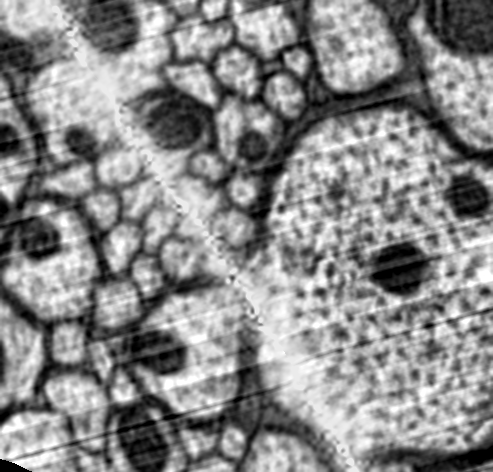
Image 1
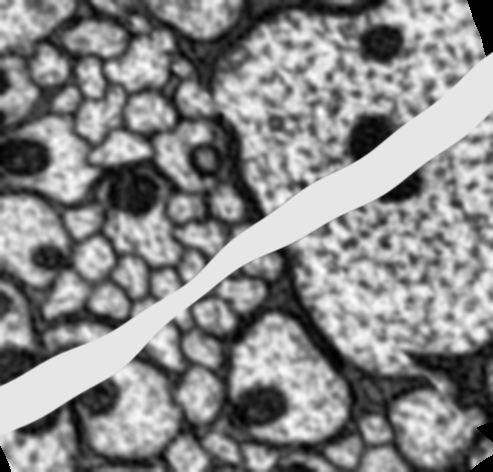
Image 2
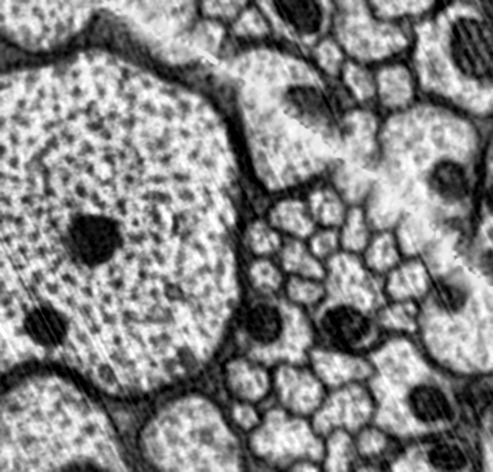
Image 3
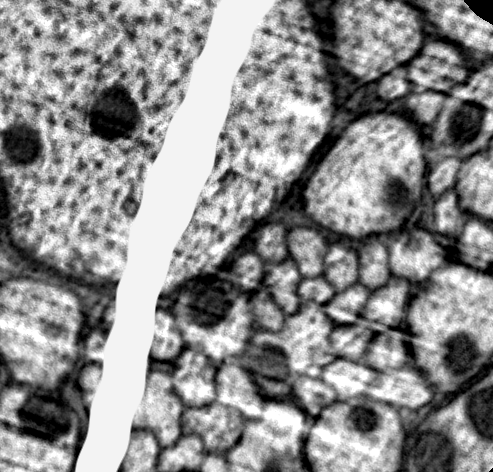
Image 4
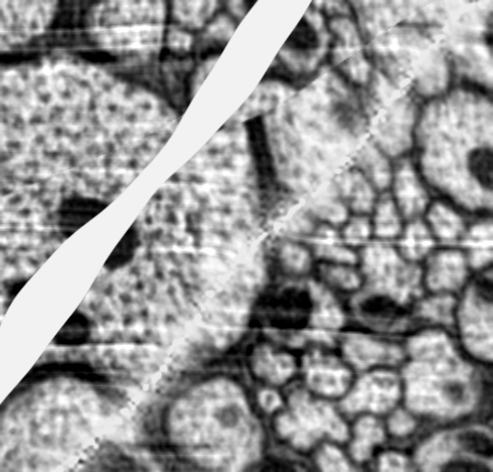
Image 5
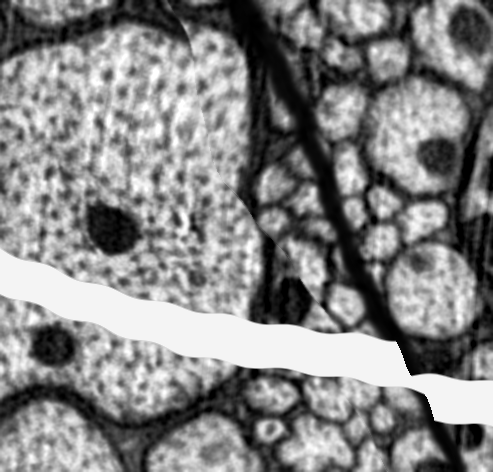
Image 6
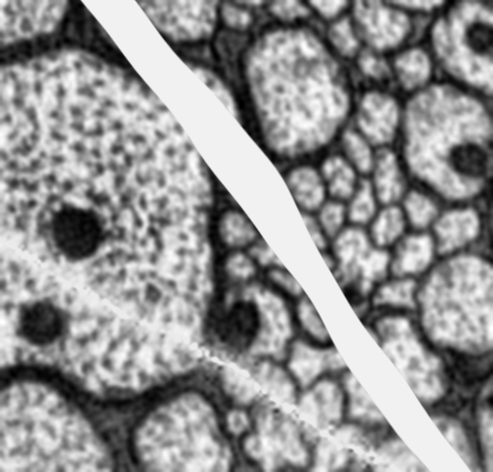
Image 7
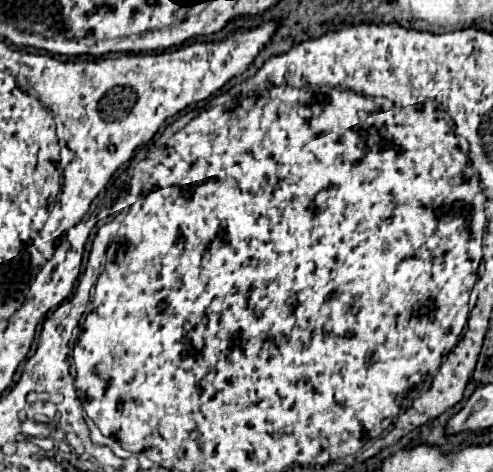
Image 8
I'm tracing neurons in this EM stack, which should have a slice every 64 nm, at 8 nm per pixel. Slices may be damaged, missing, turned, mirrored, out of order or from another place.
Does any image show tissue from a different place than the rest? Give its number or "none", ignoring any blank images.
8

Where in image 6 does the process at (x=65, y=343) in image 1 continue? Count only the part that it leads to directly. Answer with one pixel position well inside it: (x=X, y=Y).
(x=388, y=58)

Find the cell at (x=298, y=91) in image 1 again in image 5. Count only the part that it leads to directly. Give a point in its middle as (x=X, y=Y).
(x=272, y=365)

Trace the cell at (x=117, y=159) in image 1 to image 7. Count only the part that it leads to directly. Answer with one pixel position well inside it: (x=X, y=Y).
(x=413, y=256)

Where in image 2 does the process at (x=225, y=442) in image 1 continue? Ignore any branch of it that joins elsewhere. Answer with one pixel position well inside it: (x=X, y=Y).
(x=375, y=430)

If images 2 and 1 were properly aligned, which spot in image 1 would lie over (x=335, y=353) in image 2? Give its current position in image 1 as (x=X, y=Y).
(x=250, y=356)

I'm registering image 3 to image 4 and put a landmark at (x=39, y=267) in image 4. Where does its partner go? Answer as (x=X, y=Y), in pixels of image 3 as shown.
(x=155, y=396)

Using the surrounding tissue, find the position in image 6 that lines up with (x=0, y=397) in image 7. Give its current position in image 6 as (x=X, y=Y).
(x=18, y=414)

